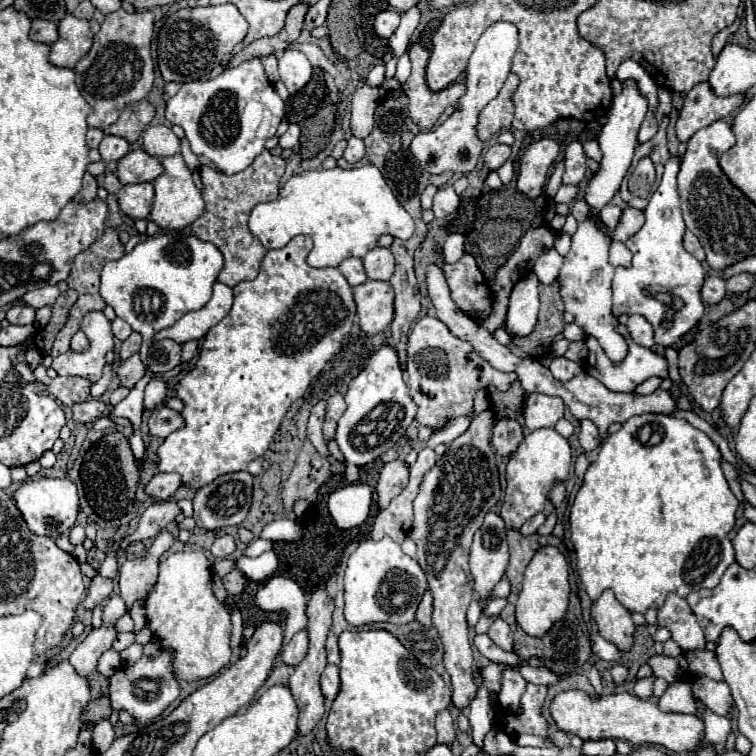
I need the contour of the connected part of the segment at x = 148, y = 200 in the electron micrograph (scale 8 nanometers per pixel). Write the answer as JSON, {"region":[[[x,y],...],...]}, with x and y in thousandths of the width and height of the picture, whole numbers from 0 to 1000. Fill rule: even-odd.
{"region":[[[180,242],[180,245],[164,245],[153,255],[159,276],[175,287],[177,292],[193,290],[201,276],[204,266],[204,247],[201,242]]]}

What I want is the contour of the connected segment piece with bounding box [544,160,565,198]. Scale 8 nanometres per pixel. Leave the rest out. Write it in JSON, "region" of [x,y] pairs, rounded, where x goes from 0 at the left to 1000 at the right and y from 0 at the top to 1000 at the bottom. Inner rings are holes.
{"region":[[[742,212],[733,220],[731,228],[728,230],[724,243],[721,245],[720,257],[724,262],[731,262],[737,255],[743,242],[746,226],[746,212]]]}

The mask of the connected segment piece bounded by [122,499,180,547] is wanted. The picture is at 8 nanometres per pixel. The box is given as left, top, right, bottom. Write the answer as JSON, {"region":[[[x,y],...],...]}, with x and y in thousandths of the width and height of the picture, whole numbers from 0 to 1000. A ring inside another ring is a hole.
{"region":[[[225,660],[225,663],[201,665],[188,679],[183,700],[161,716],[161,724],[169,724],[169,718],[175,718],[175,716],[196,716],[196,713],[206,710],[212,702],[220,700],[222,692],[228,692],[233,687],[233,681],[238,681],[238,671],[233,668],[233,663]]]}

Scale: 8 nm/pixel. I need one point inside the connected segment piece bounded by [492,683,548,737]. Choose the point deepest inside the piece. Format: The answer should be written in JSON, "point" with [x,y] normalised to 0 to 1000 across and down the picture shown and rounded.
{"point":[702,954]}

